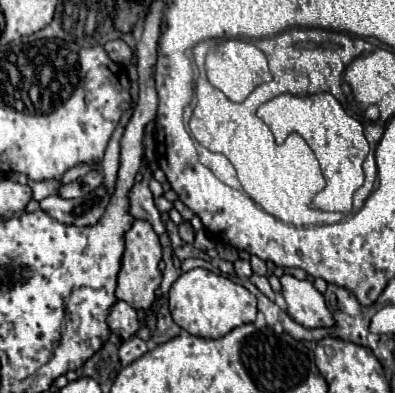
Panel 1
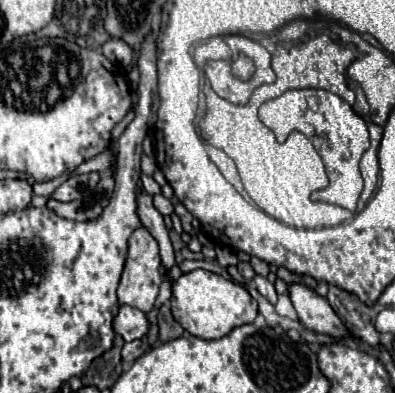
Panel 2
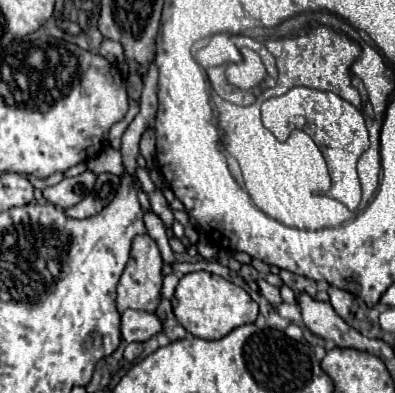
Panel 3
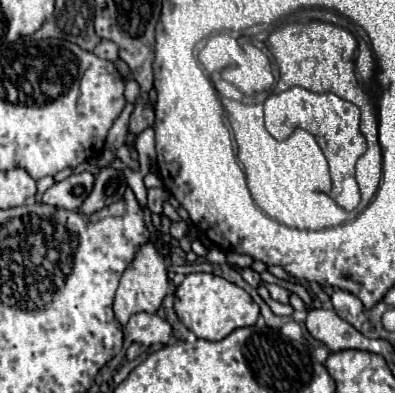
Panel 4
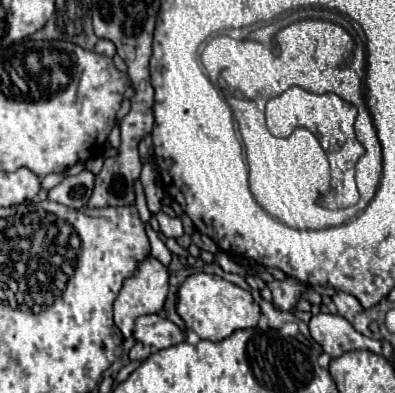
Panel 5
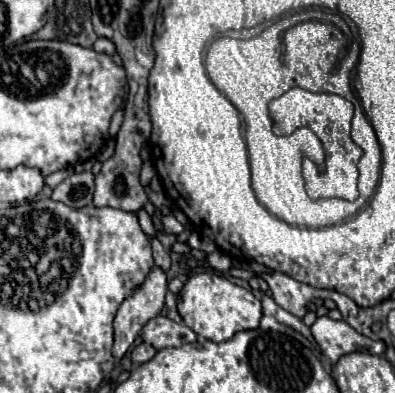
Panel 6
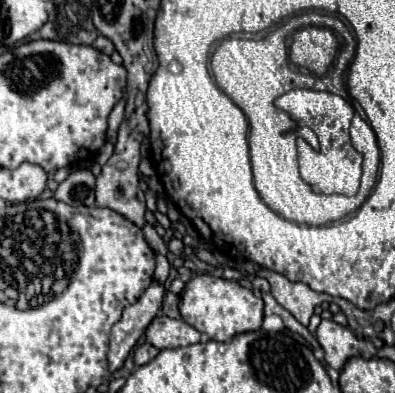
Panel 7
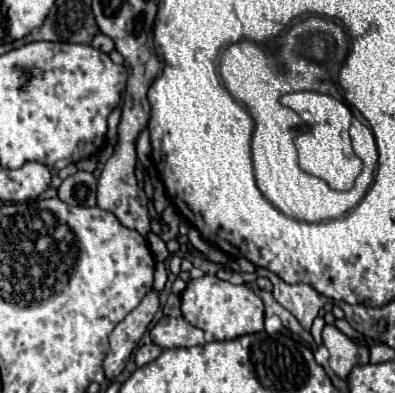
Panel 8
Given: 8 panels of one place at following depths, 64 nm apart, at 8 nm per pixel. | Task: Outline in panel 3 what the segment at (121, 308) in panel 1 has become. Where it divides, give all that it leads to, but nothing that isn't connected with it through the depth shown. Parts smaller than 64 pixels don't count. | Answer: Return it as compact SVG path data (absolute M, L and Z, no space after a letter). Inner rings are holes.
M128 310L122 314L120 332L126 342L148 342L152 336L164 332L164 326L156 314Z

